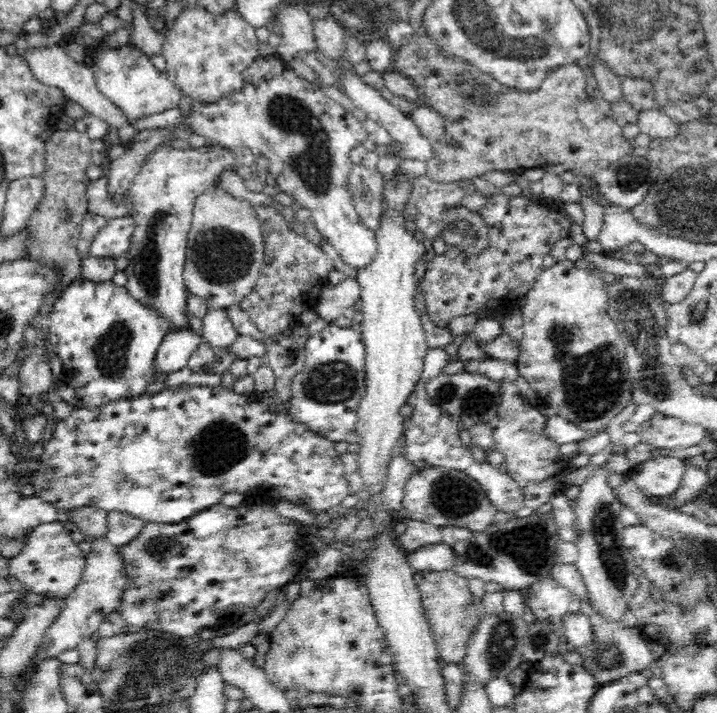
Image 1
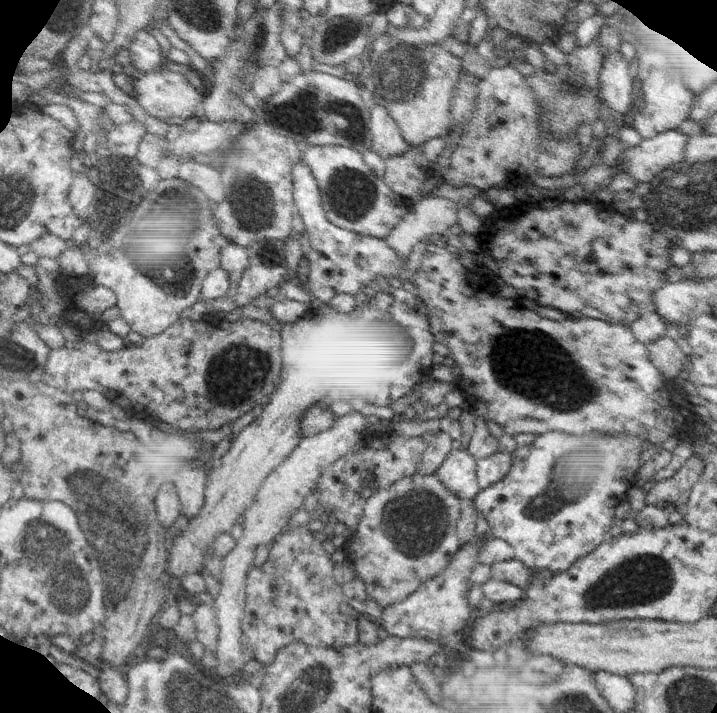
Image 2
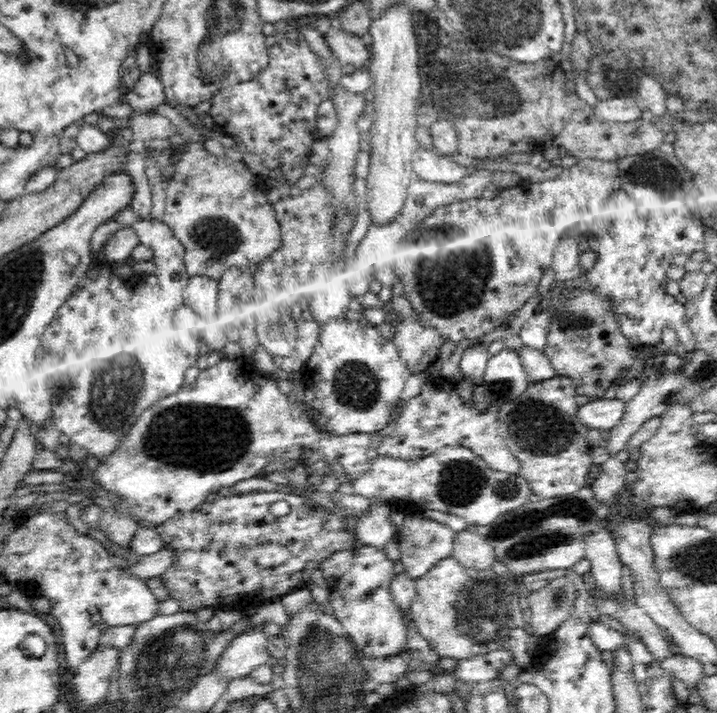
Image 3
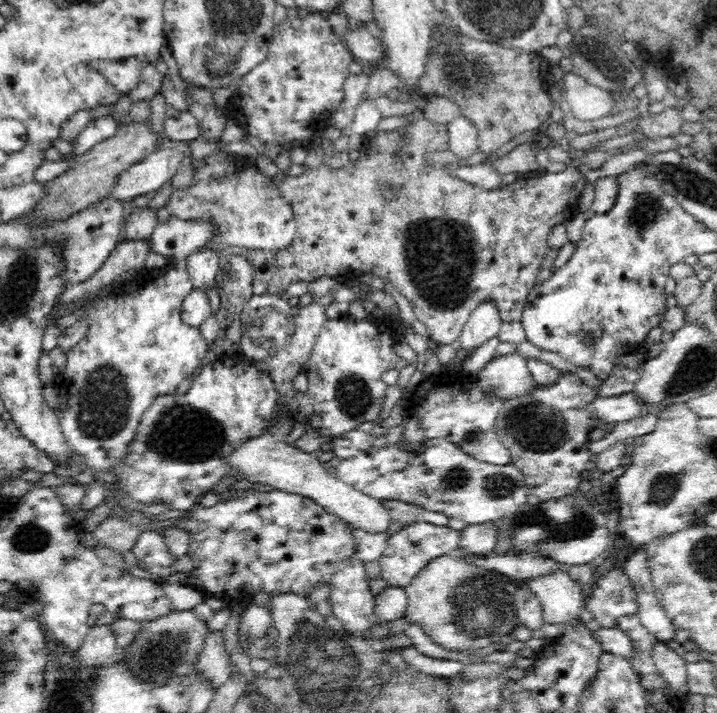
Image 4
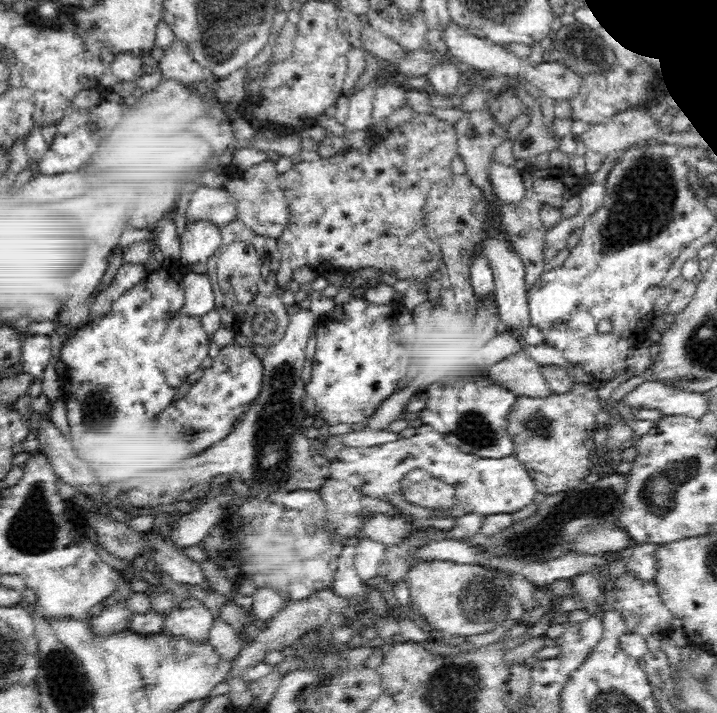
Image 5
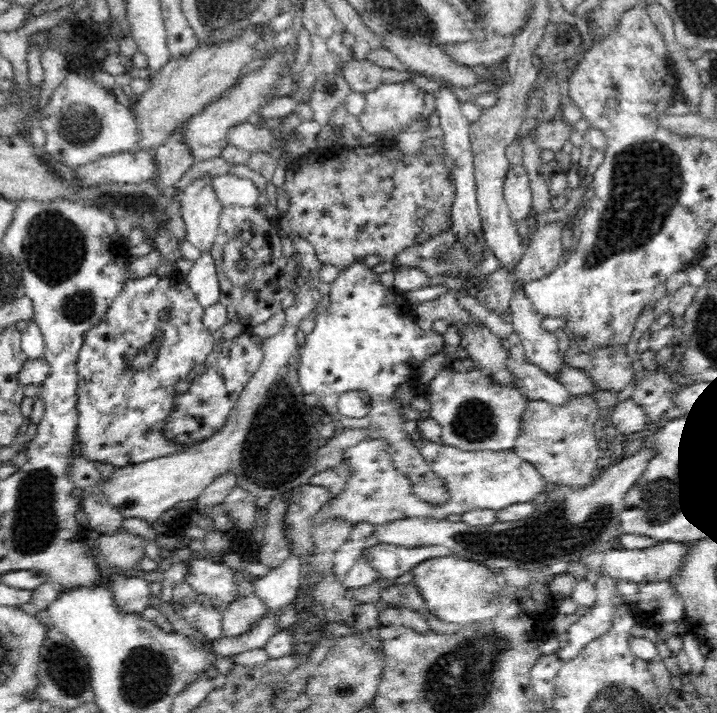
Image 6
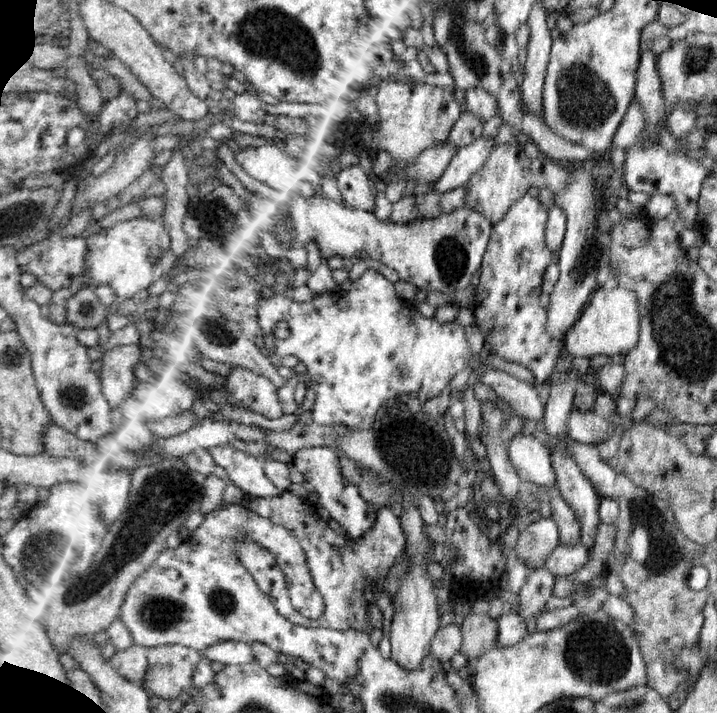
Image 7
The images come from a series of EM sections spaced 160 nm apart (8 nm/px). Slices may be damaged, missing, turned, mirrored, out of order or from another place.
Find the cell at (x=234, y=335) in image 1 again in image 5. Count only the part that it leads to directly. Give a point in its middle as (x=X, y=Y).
(x=200, y=241)

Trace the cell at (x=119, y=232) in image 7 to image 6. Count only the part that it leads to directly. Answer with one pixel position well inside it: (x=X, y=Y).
(x=392, y=108)

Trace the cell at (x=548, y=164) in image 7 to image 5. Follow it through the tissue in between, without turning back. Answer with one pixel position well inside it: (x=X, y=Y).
(x=551, y=437)

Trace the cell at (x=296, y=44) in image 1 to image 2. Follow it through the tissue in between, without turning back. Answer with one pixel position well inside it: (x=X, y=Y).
(x=285, y=488)

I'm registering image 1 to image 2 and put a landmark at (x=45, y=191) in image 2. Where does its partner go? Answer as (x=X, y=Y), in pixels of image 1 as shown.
(x=712, y=328)

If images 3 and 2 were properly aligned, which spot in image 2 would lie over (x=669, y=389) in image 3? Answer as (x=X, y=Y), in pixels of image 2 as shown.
(x=120, y=165)

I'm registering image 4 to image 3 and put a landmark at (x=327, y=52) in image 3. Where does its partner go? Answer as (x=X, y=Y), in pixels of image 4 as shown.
(x=334, y=51)

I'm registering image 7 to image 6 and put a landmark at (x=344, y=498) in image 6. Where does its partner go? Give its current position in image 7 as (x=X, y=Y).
(x=492, y=408)

